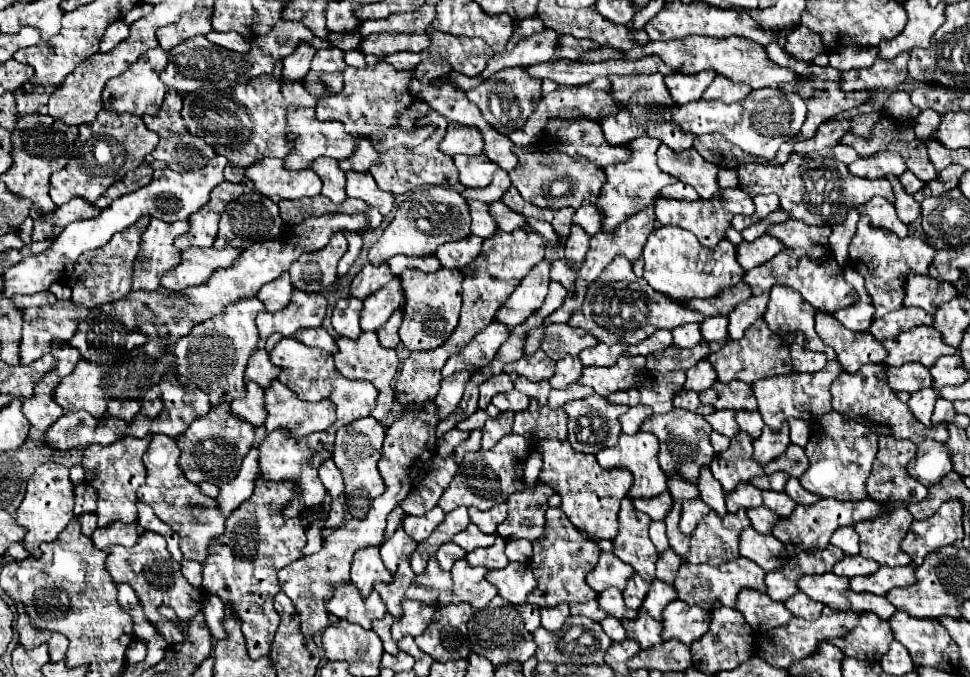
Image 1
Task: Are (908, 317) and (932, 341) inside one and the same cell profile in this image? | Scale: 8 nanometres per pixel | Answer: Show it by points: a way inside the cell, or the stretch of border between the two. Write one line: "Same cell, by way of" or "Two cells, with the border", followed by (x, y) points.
Two cells, with the border (882, 342), (897, 336), (900, 332), (905, 332), (918, 326), (933, 327)

